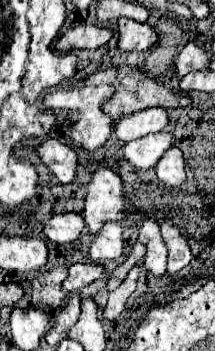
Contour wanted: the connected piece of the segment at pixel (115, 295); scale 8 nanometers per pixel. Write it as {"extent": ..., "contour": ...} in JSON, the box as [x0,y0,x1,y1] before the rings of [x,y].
{"extent":[104,267,140,321],"contour":[[[134,267],[134,269],[128,273],[128,277],[122,281],[122,285],[120,285],[118,289],[110,291],[108,305],[106,305],[106,309],[104,309],[104,317],[106,317],[108,321],[116,321],[116,317],[124,311],[124,305],[126,305],[128,297],[130,297],[130,295],[134,293],[134,289],[136,289],[138,273],[140,273],[140,269]]]}

